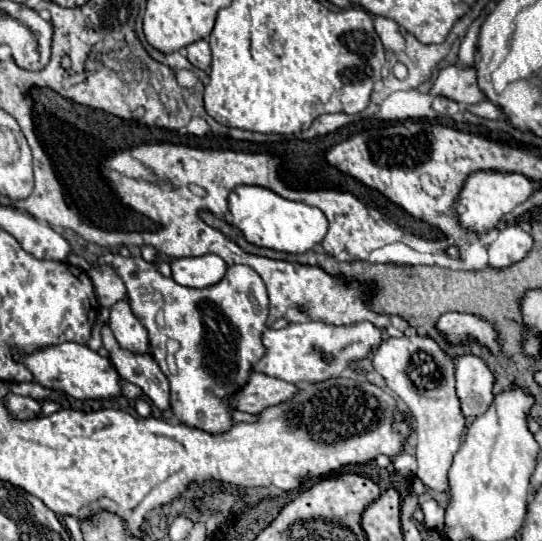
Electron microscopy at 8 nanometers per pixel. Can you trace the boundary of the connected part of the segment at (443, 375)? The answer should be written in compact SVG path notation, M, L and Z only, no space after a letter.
M388 338L374 354L374 370L380 372L388 388L402 398L416 420L416 458L418 478L432 490L448 494L448 470L454 452L460 448L464 416L454 390L454 362L440 350L432 338Z

